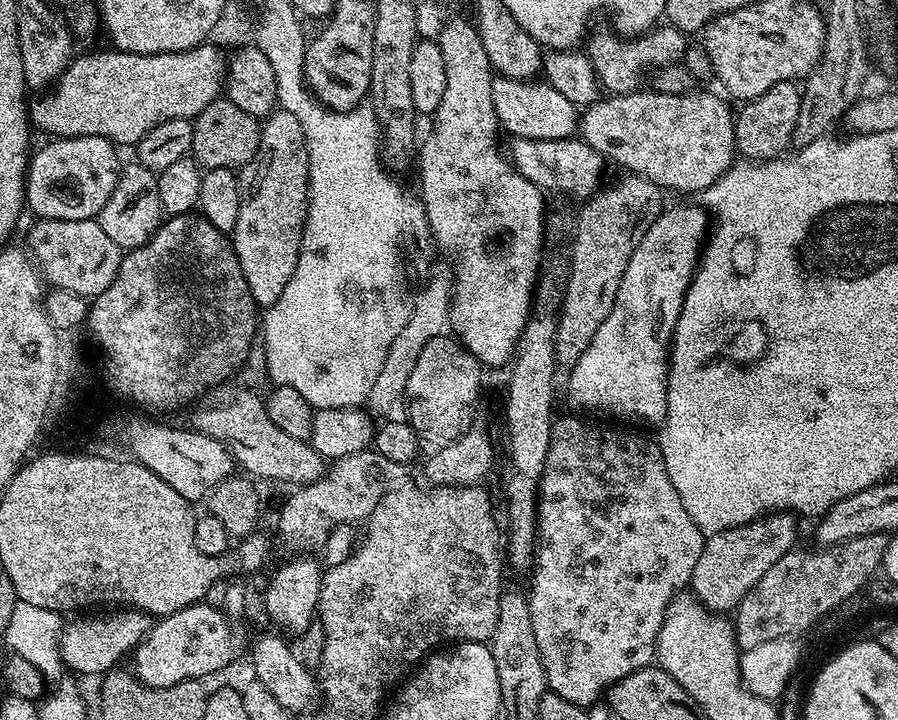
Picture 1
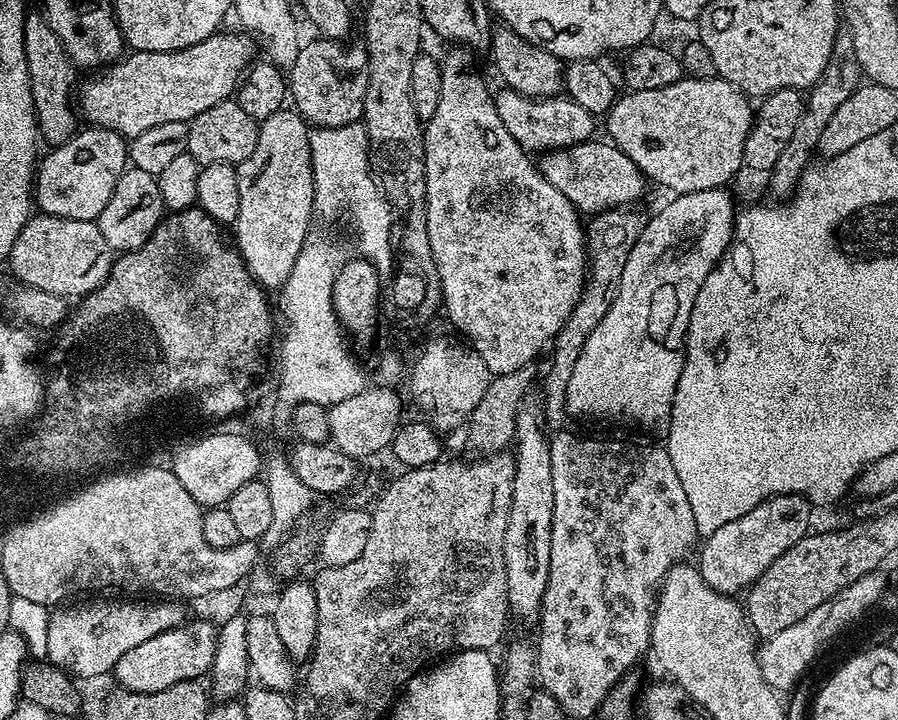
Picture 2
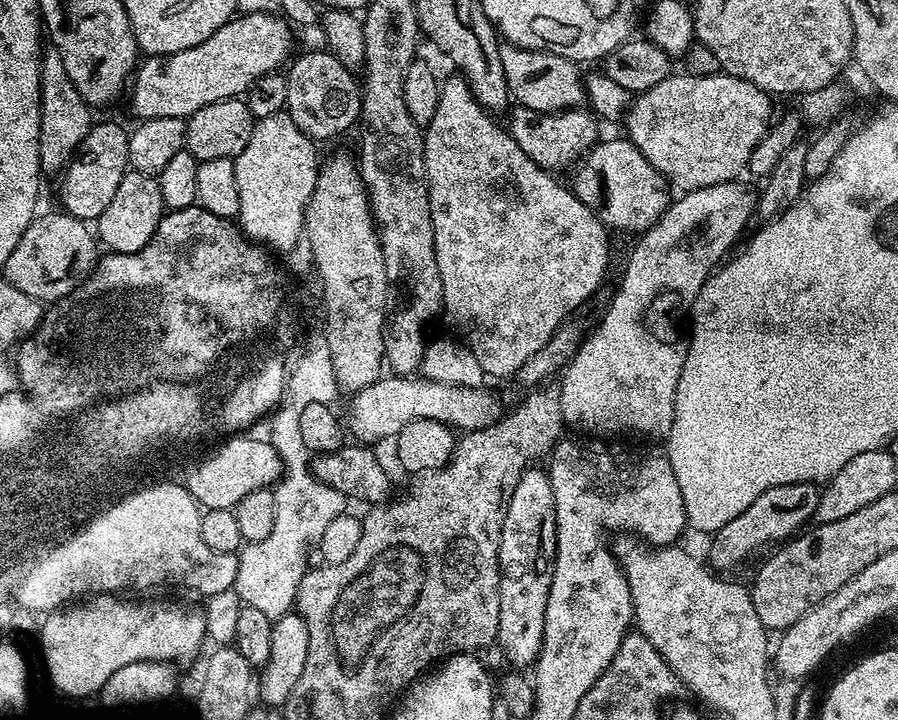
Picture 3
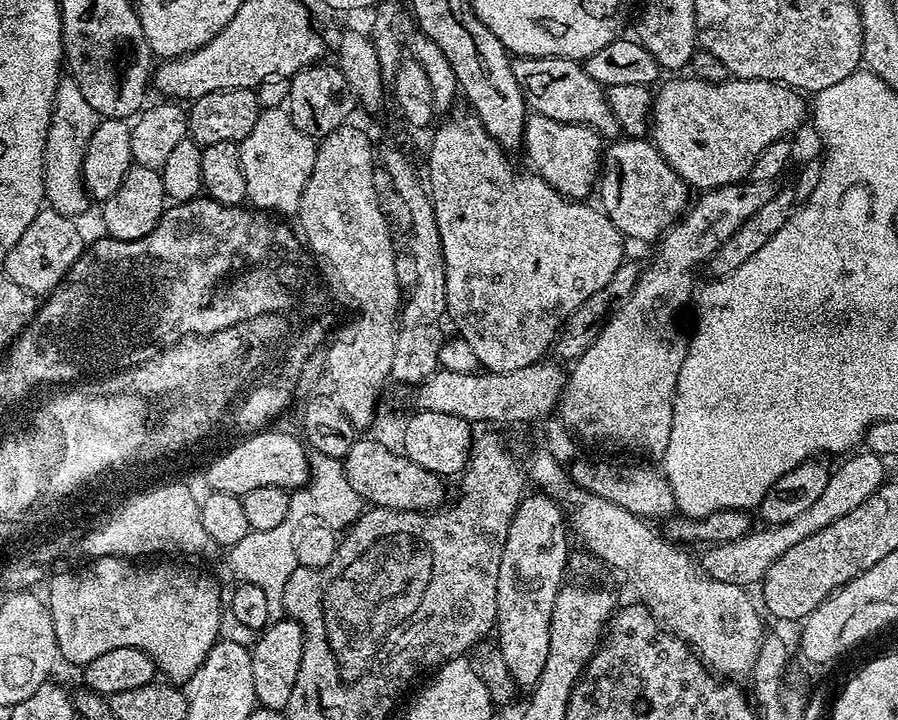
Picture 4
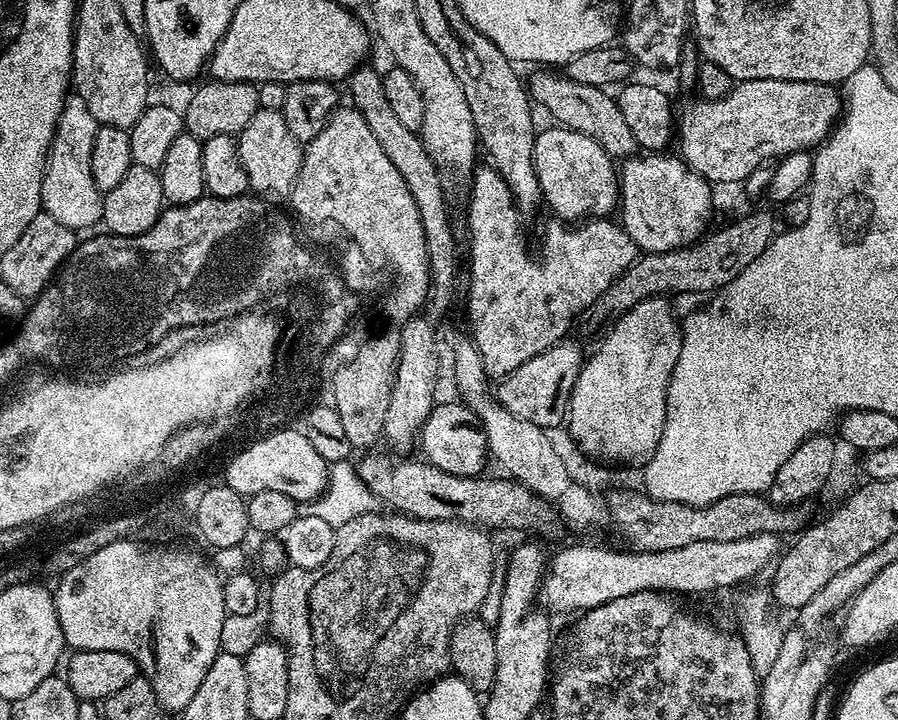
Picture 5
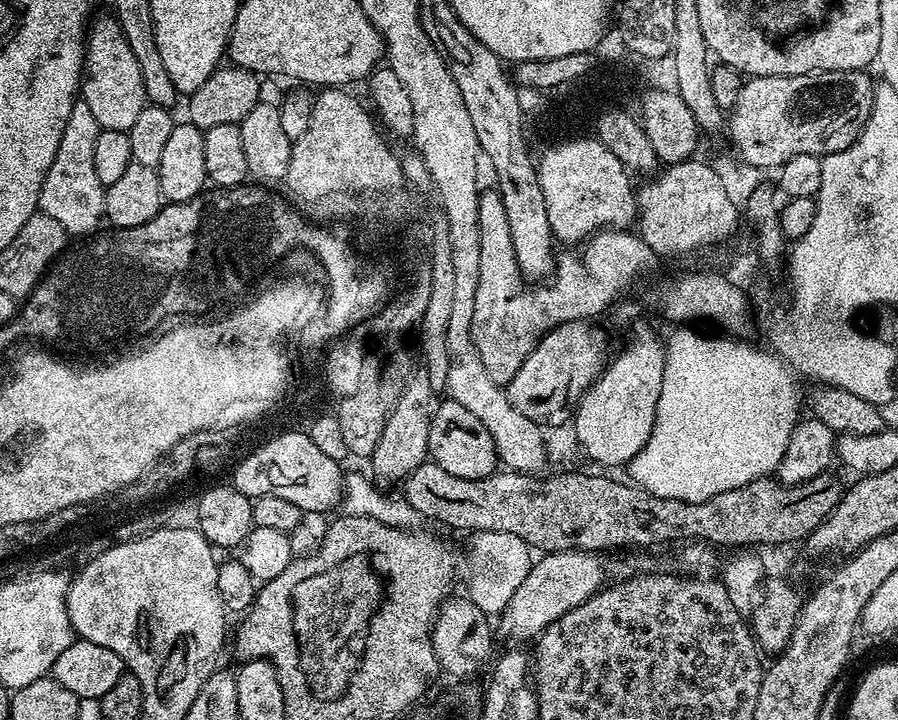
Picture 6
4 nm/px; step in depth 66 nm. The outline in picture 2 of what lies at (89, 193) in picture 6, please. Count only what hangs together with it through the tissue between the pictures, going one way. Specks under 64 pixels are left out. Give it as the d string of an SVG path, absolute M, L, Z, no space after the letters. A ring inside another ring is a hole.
M29 15L24 21L24 49L26 50L26 66L30 74L30 90L36 111L38 136L48 146L65 144L78 131L78 108L74 103L74 84L72 88L72 59L62 46L62 38L50 30L43 15Z

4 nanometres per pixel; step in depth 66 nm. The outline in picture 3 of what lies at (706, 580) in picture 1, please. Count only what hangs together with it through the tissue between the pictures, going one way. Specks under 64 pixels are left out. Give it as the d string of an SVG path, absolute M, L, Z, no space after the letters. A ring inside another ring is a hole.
M779 484L777 488L767 488L765 492L758 494L758 498L754 498L754 502L750 502L750 506L746 506L742 514L738 514L738 518L730 518L730 522L726 522L726 526L719 528L711 537L712 549L708 552L709 557L707 556L711 567L716 570L732 568L735 564L740 564L743 560L758 555L763 548L771 549L773 546L779 546L793 539L815 517L820 495L821 489L815 484Z

